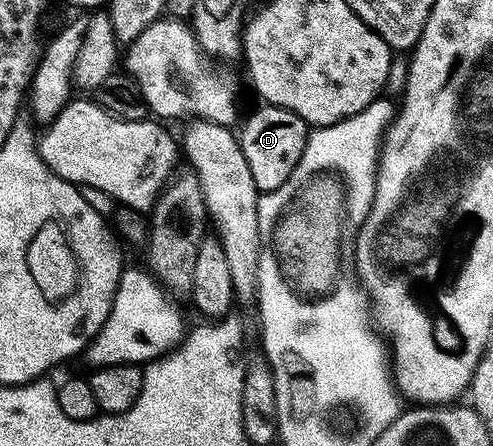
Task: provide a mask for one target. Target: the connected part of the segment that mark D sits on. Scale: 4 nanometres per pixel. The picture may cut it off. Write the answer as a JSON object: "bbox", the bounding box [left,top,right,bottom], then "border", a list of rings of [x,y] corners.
{"bbox":[239,104,309,194],"border":[[[262,104],[246,121],[239,140],[242,153],[251,170],[257,190],[260,194],[278,190],[287,181],[291,171],[302,157],[303,147],[309,134],[309,126],[301,116],[289,112],[277,105]]]}

